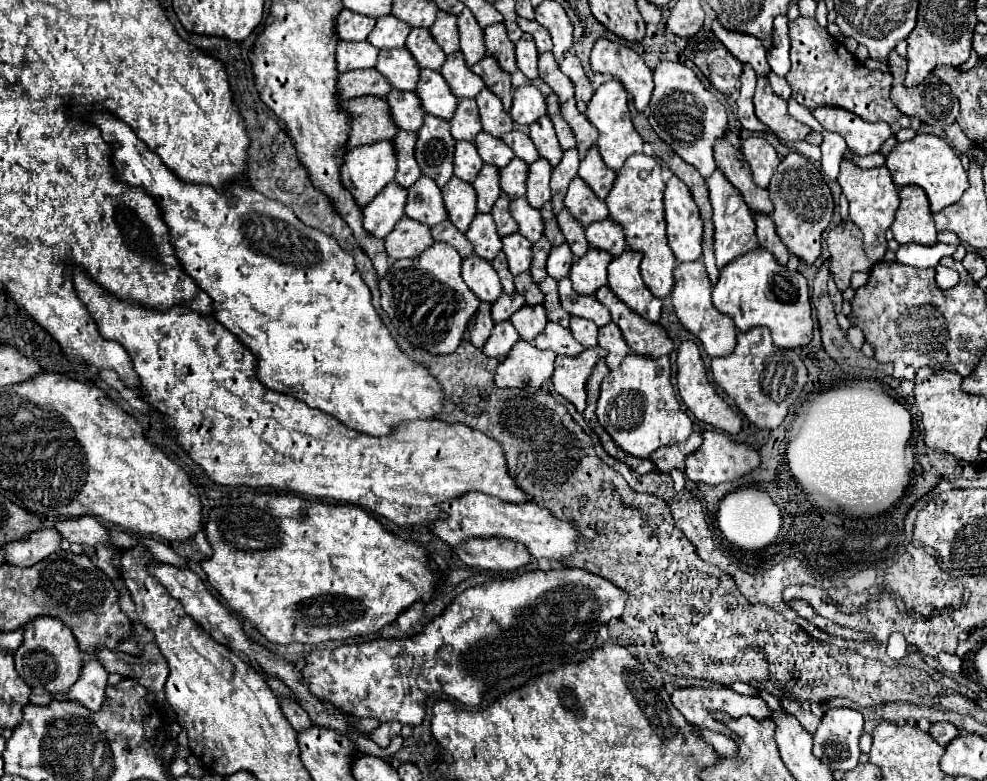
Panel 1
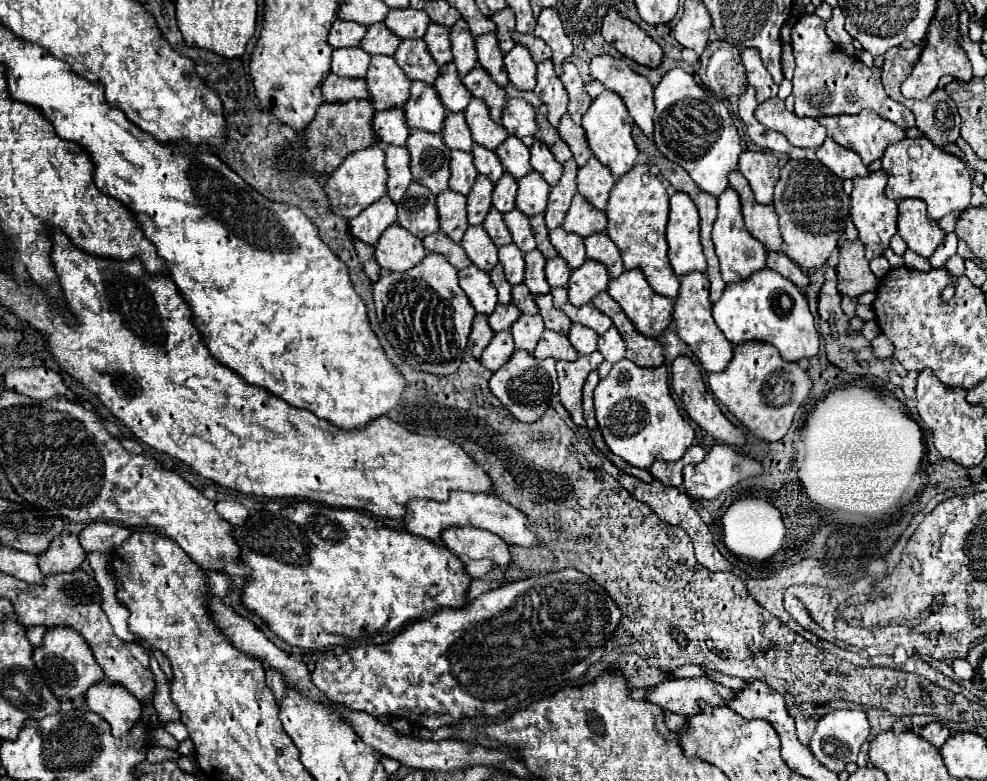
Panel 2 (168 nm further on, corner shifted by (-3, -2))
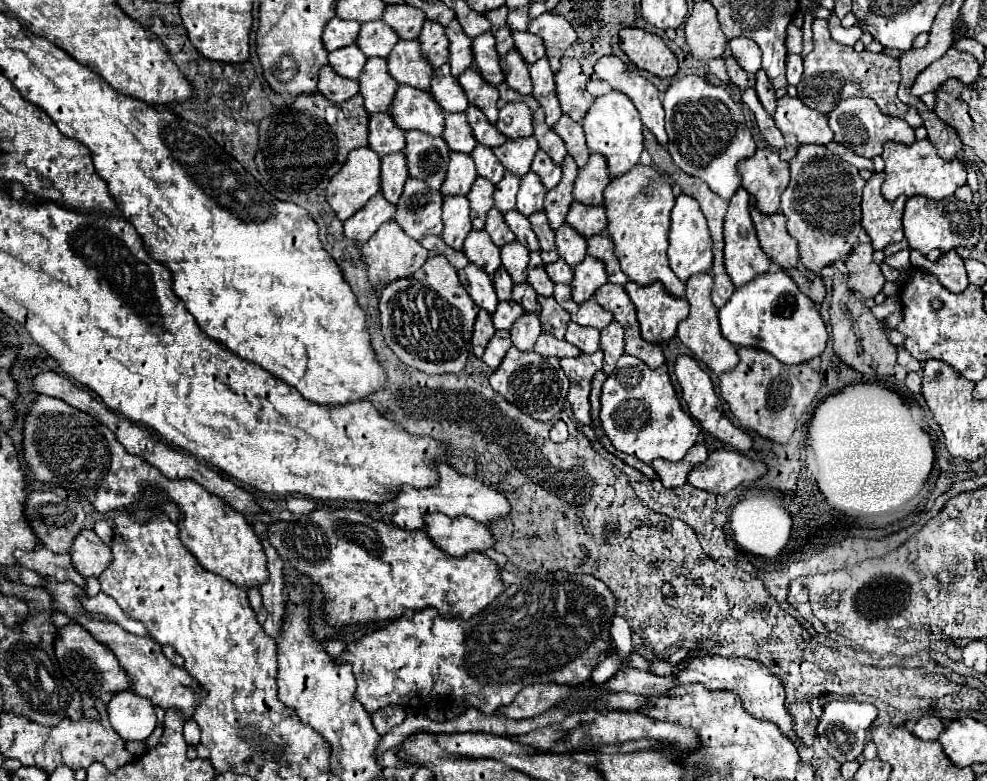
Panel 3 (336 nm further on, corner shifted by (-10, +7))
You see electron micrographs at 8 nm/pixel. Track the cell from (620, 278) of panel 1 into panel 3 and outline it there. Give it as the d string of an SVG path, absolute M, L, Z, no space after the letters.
M628 282L626 292L636 306L640 332L646 342L658 344L666 342L676 334L680 320L688 316L688 300L670 296L660 282L650 286L638 286L636 282Z

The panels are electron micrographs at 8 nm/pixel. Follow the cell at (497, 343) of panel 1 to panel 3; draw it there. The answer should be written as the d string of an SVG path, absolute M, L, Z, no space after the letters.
M500 330L500 332L496 332L496 334L492 336L492 340L488 342L482 360L484 360L492 370L496 370L496 368L500 366L500 362L502 362L504 354L508 352L510 346L512 346L512 342L510 342L510 332L508 332L508 330Z

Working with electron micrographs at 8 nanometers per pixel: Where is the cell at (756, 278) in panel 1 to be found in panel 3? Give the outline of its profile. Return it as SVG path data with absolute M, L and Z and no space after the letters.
M782 270L774 274L760 274L760 278L754 278L740 290L734 290L726 306L720 308L718 318L722 336L734 346L760 348L784 364L804 364L820 356L828 338L826 326L814 302L804 296L792 278Z

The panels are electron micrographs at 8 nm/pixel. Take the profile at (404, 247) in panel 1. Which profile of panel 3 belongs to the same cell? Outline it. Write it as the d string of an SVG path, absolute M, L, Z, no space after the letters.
M388 220L376 230L376 234L362 244L362 262L368 266L368 282L374 290L382 290L388 286L388 282L396 282L400 278L410 278L428 258L428 252L412 240L398 224L396 220Z

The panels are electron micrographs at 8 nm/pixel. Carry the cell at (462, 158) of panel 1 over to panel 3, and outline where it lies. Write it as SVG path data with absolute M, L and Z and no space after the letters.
M450 152L450 164L446 172L446 180L440 188L442 196L466 196L470 192L472 182L476 180L476 168L470 154Z

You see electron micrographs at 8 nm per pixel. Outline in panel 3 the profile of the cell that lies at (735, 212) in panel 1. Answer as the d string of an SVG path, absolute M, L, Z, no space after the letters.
M738 188L738 192L732 196L730 204L728 204L728 212L726 212L726 220L724 220L724 266L726 272L734 284L734 288L740 288L744 284L748 284L750 280L754 280L760 274L766 274L772 270L772 262L770 258L762 252L758 238L756 238L756 230L750 218L750 194L744 192L742 188Z

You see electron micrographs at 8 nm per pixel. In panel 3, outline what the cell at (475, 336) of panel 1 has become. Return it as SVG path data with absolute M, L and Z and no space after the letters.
M480 310L478 318L476 318L476 324L474 324L474 334L472 334L472 346L474 346L474 356L476 358L482 358L486 344L494 336L492 330L494 330L494 326L492 326L490 314L484 312L484 310Z

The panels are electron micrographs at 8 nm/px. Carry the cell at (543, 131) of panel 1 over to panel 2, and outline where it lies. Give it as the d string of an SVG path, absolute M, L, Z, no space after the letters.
M537 139L531 145L531 165L535 171L539 171L543 175L543 179L549 185L555 185L563 173L563 165L557 163L557 159L553 159L553 153L549 151L549 147L545 147L543 143L537 143Z

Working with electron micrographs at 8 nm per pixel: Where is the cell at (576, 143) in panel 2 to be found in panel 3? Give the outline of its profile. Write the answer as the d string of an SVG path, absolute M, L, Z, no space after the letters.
M562 114L562 118L554 124L552 130L564 140L568 154L574 158L574 162L578 164L578 168L582 168L588 162L588 156L590 156L590 152L586 148L582 124L576 124L566 114Z

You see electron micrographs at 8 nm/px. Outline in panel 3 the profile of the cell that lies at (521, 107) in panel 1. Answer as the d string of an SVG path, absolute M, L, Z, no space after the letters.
M510 102L502 106L496 130L512 140L532 136L532 110L524 102Z

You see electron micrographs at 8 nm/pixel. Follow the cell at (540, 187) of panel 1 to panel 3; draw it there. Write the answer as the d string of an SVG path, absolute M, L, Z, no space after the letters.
M528 172L520 178L520 192L518 192L516 210L524 216L540 212L544 196L546 196L546 188L542 186L540 178L536 178L536 174Z

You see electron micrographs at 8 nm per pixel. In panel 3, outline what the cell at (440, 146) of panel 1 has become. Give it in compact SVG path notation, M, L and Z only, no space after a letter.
M418 130L406 132L406 166L412 178L428 182L434 190L438 190L446 178L448 170L448 146L440 136L428 136Z

